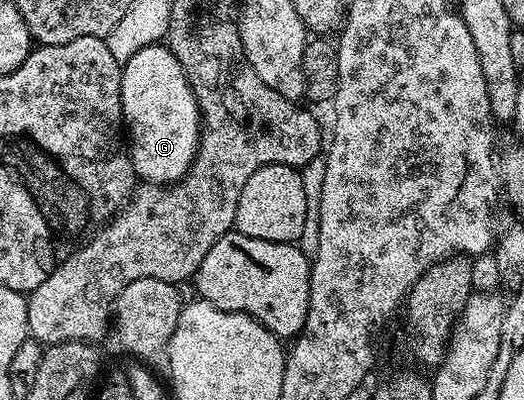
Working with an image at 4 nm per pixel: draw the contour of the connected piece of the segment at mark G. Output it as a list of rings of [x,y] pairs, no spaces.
[[[156,44],[141,48],[127,62],[122,63],[121,108],[125,123],[125,134],[129,139],[129,153],[136,175],[143,182],[156,184],[174,184],[187,175],[199,150],[197,139],[197,111],[199,105],[188,87],[187,77],[180,71],[179,63],[174,61],[166,45]]]

